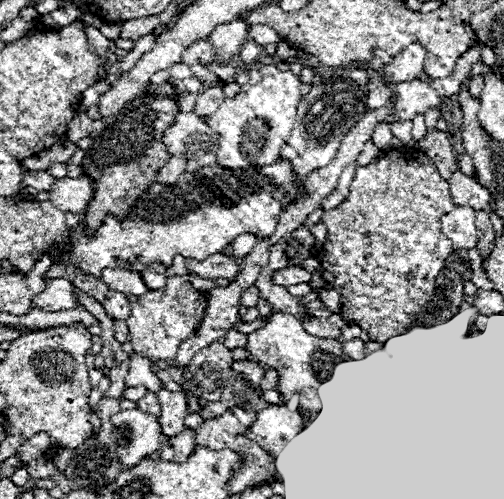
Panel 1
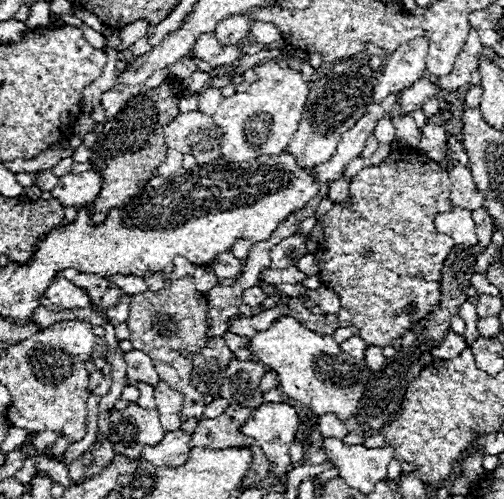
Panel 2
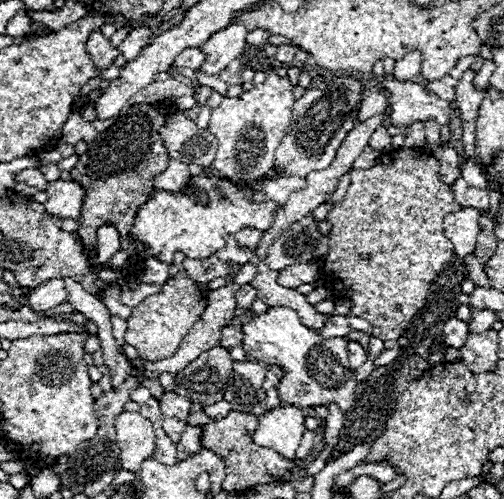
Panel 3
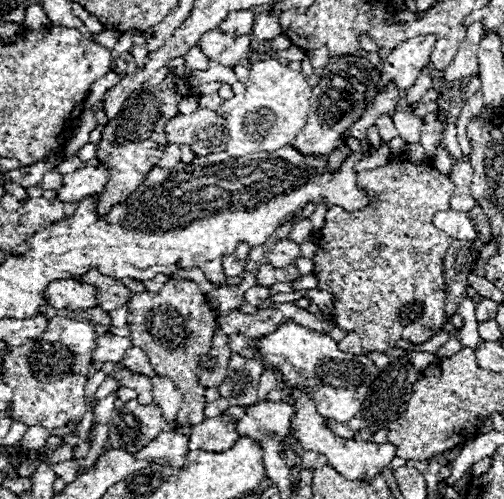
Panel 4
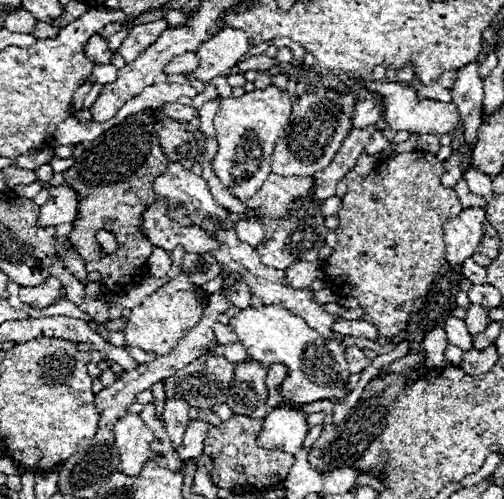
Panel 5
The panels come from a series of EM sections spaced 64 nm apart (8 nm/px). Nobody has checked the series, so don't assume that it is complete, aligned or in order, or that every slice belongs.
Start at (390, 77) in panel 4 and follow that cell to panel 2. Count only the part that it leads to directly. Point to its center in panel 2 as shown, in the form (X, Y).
(407, 65)

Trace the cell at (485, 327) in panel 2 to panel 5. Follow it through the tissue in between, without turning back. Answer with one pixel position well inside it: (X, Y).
(477, 319)

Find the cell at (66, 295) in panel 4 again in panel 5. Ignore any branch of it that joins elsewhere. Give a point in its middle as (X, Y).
(45, 295)

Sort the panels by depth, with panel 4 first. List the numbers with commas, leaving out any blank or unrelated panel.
4, 2, 1, 3, 5

